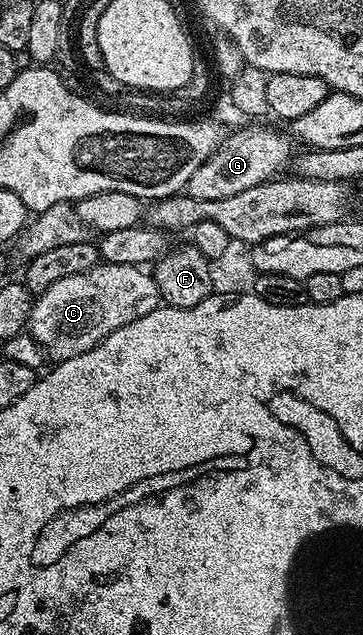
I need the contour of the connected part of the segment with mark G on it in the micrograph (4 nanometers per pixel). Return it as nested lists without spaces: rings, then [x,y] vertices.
[[[253,122],[250,128],[237,132],[233,137],[224,139],[216,150],[191,174],[187,185],[188,195],[196,200],[218,200],[231,198],[231,194],[240,194],[242,190],[251,190],[251,186],[259,186],[268,180],[276,180],[282,175],[285,167],[290,167],[294,159],[294,137],[288,131],[277,128],[260,128],[260,123]]]

